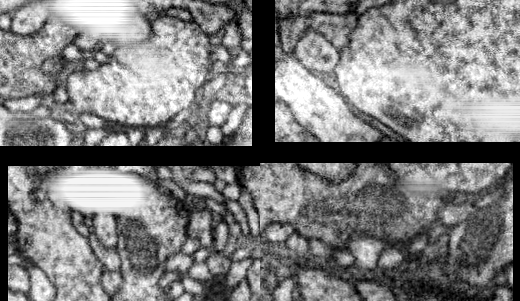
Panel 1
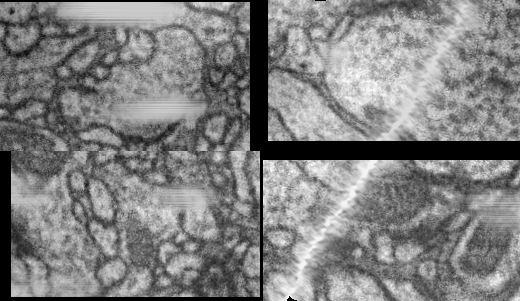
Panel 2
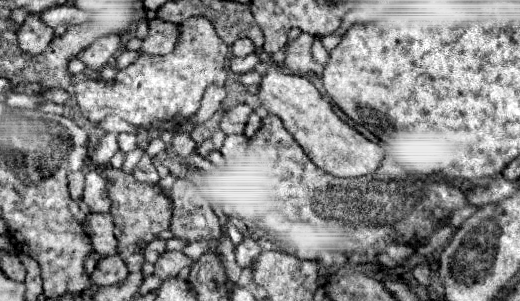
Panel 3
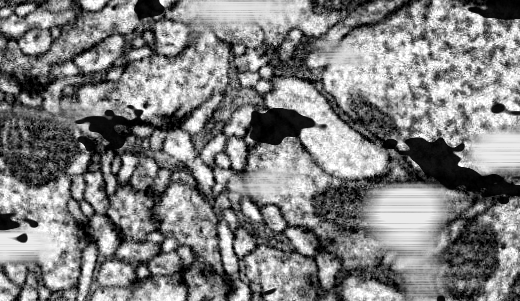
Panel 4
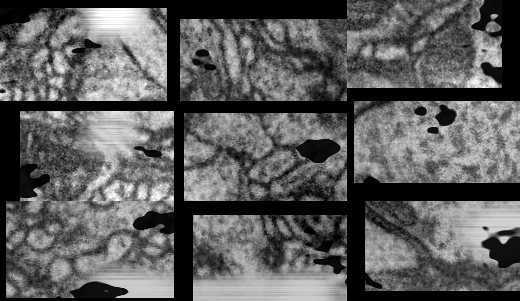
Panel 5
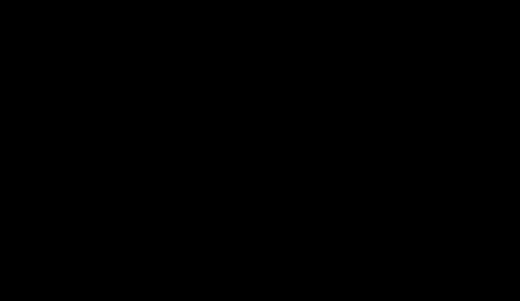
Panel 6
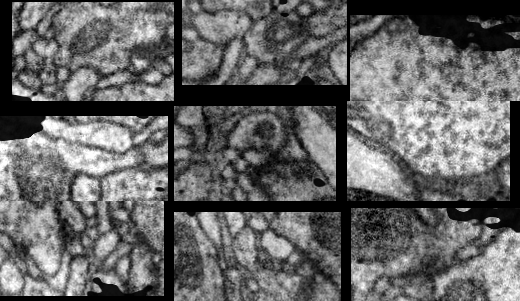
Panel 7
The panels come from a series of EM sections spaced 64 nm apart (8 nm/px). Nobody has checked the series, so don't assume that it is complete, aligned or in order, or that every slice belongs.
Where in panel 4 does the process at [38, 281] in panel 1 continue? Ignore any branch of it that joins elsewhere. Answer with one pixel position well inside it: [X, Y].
[28, 299]

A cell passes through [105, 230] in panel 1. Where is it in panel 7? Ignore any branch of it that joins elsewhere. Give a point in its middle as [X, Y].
[86, 190]

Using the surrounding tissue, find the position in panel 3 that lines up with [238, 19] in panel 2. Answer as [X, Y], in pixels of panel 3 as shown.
[254, 10]

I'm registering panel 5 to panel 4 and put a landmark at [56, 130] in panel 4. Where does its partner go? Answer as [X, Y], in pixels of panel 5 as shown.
[76, 140]

